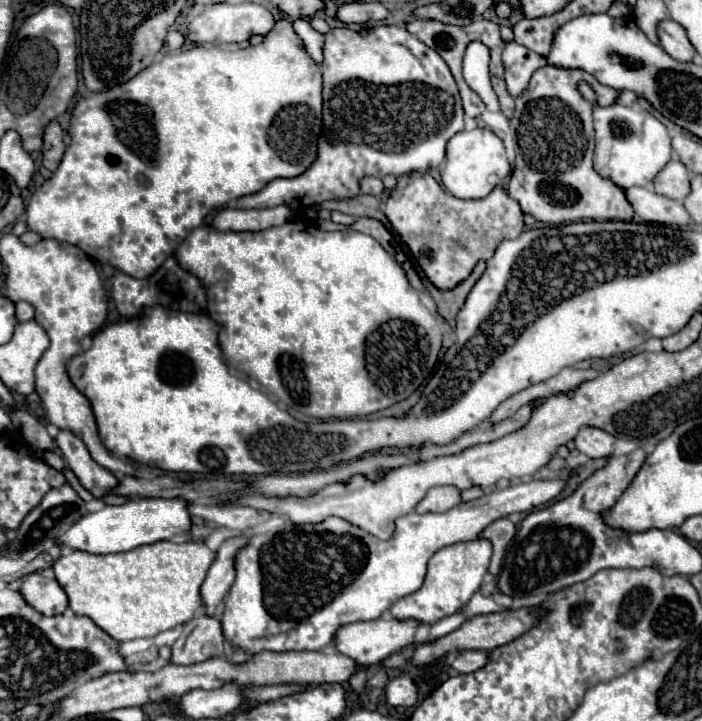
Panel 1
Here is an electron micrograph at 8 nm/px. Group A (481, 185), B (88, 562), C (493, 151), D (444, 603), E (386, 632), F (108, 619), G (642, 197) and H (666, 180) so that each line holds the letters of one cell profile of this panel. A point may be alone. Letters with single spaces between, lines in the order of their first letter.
A C
B F
D
E
G
H

